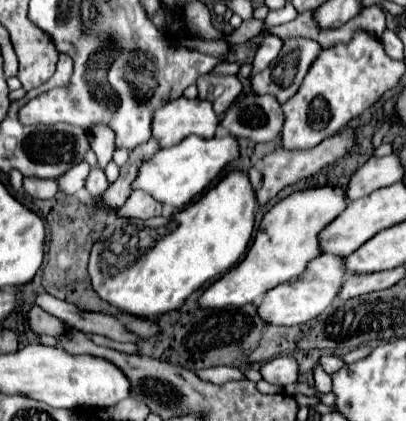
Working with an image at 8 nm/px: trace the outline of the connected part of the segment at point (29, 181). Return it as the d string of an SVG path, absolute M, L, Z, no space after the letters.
M25 178L23 188L33 198L53 198L57 194L57 182L55 180L41 180L41 178Z

